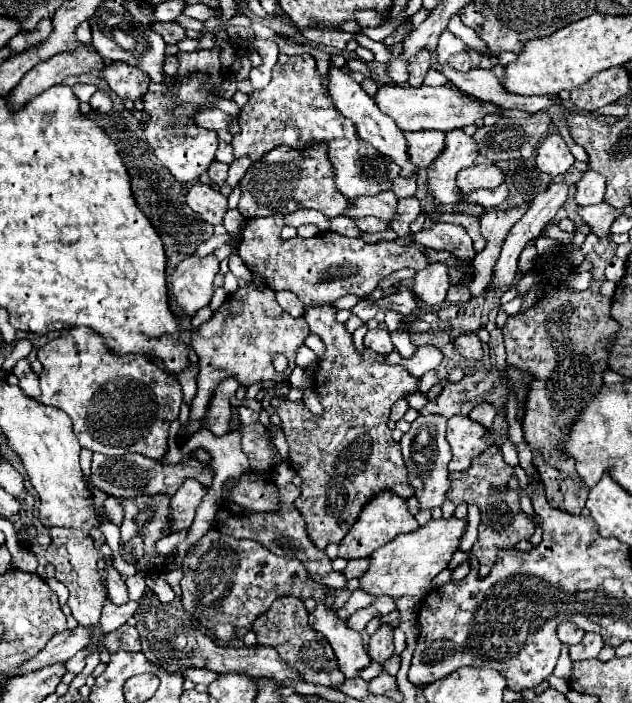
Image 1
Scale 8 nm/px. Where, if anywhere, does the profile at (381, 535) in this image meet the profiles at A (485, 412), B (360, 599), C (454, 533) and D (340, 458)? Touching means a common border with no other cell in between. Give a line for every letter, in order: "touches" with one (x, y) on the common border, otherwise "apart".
A: apart
B: apart
C: touches (393, 539)
D: touches (365, 504)

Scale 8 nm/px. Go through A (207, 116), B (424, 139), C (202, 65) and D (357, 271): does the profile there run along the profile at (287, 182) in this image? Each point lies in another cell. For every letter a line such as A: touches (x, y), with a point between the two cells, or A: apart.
A: apart
B: apart
C: apart
D: touches (265, 216)

